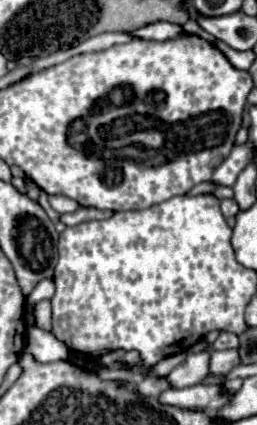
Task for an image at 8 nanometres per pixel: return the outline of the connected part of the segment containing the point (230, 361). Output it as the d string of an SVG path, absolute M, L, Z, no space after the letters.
M222 350L222 352L212 352L210 354L210 374L212 376L226 376L234 366L240 364L238 350Z

